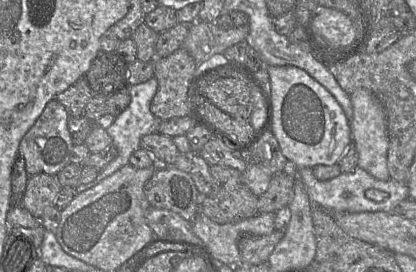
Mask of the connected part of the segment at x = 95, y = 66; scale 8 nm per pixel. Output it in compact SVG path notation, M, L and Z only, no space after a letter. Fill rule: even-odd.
M99 51L81 78L88 83L91 97L108 98L128 90L128 63L116 51Z

